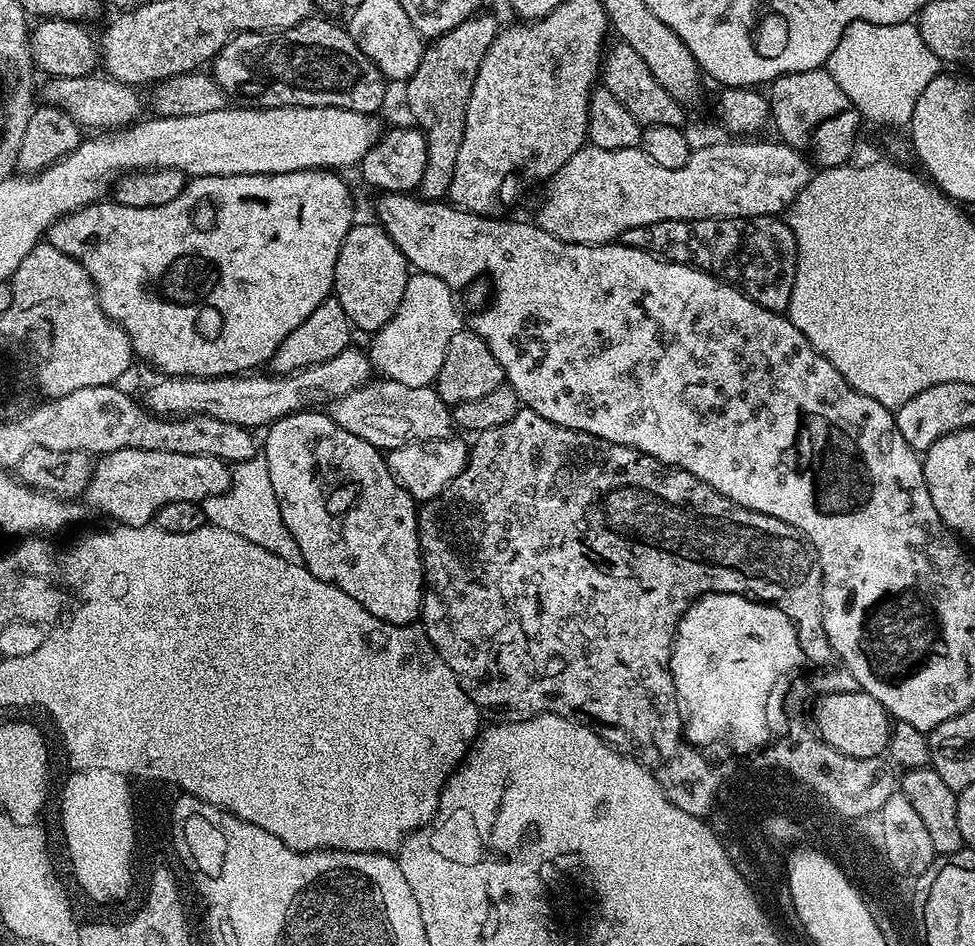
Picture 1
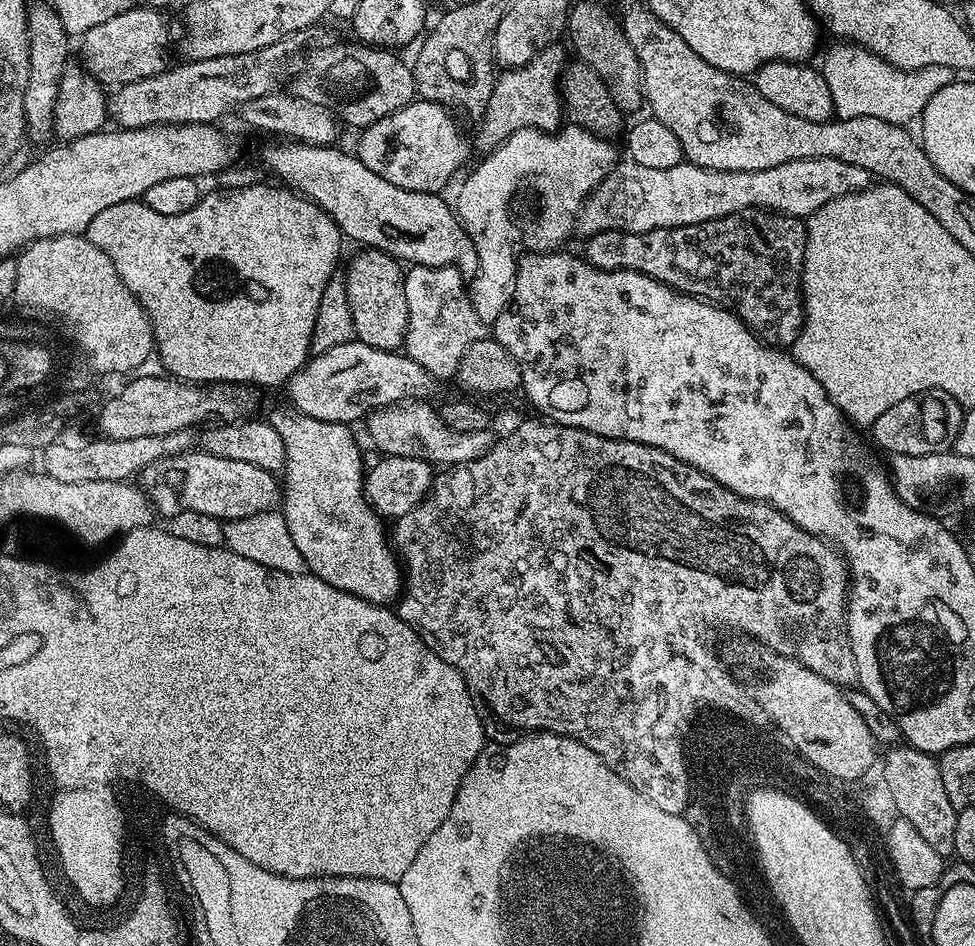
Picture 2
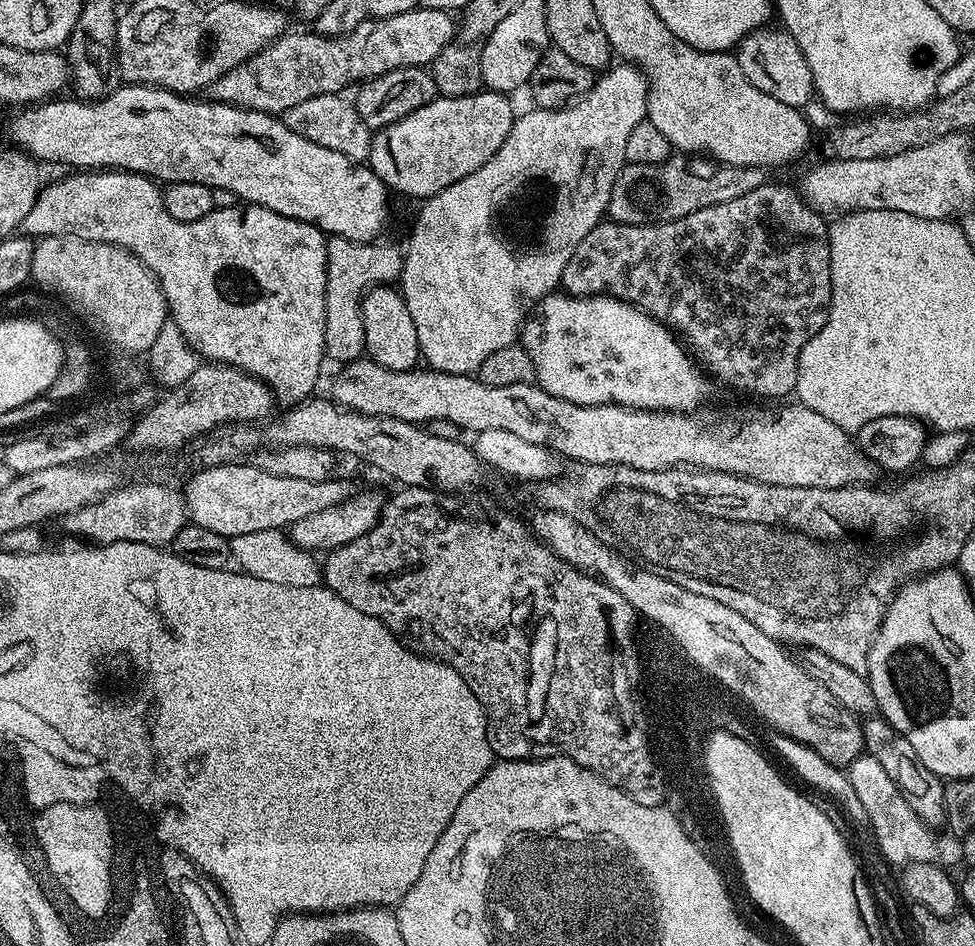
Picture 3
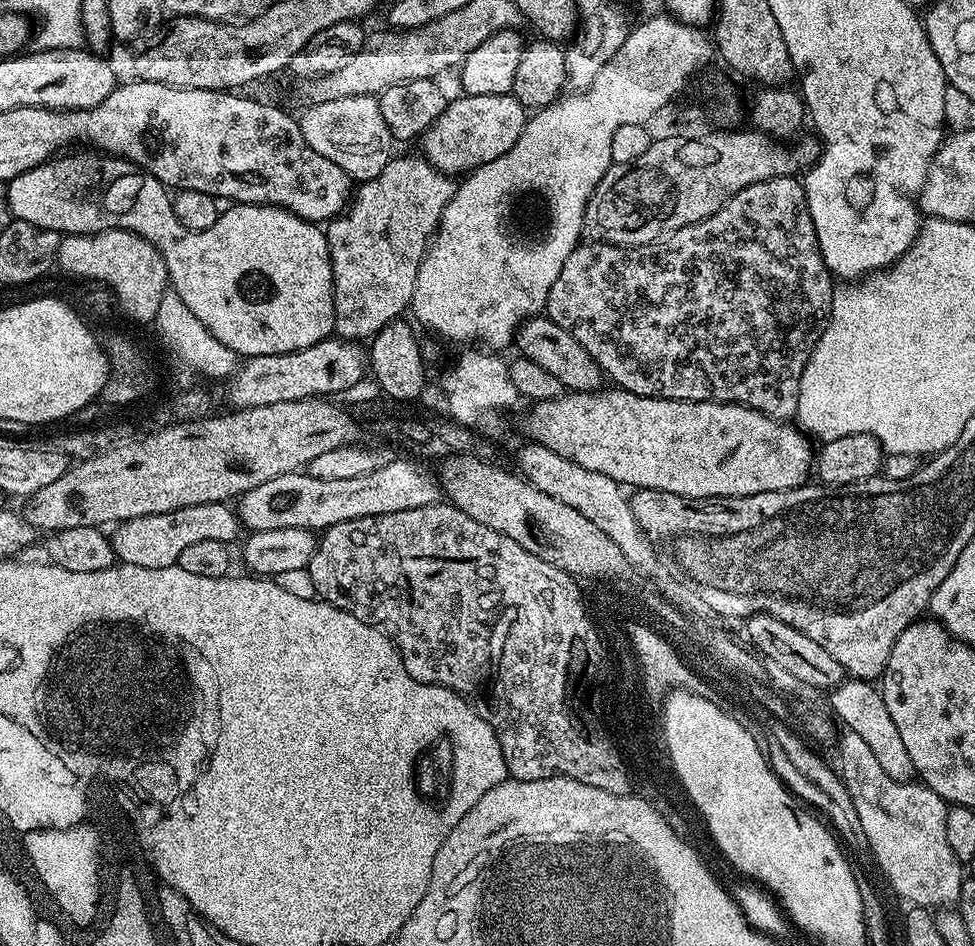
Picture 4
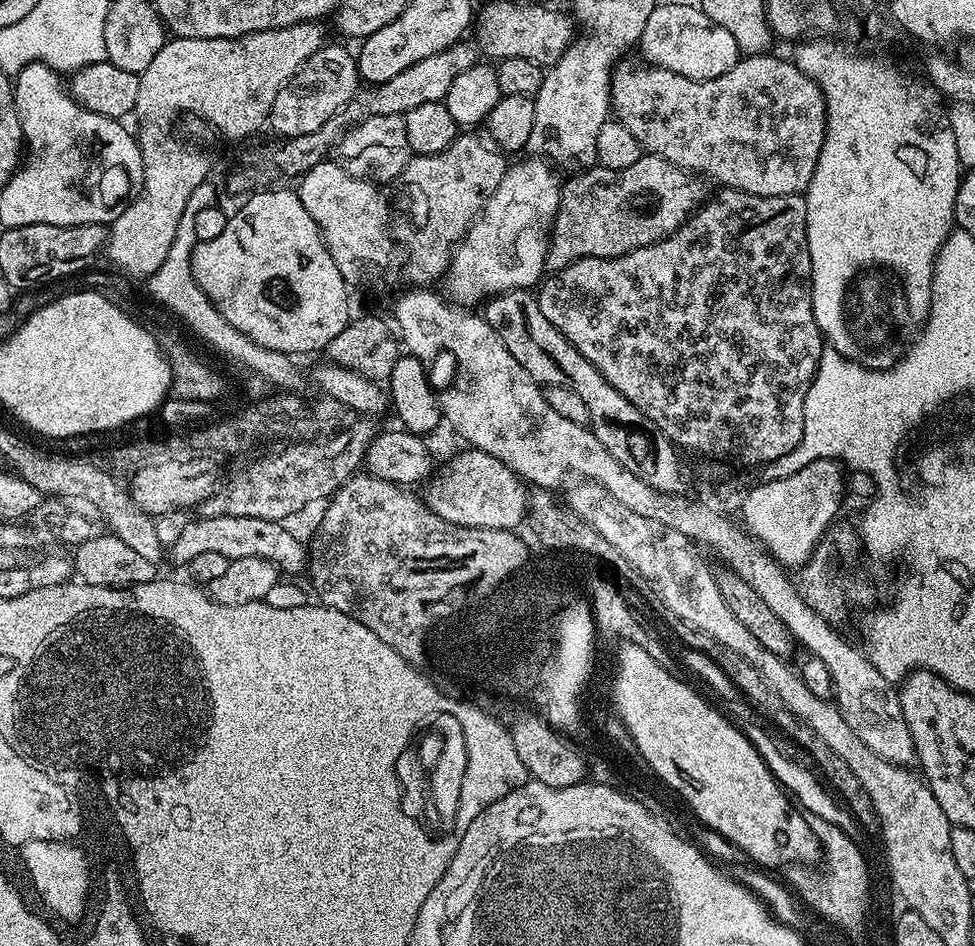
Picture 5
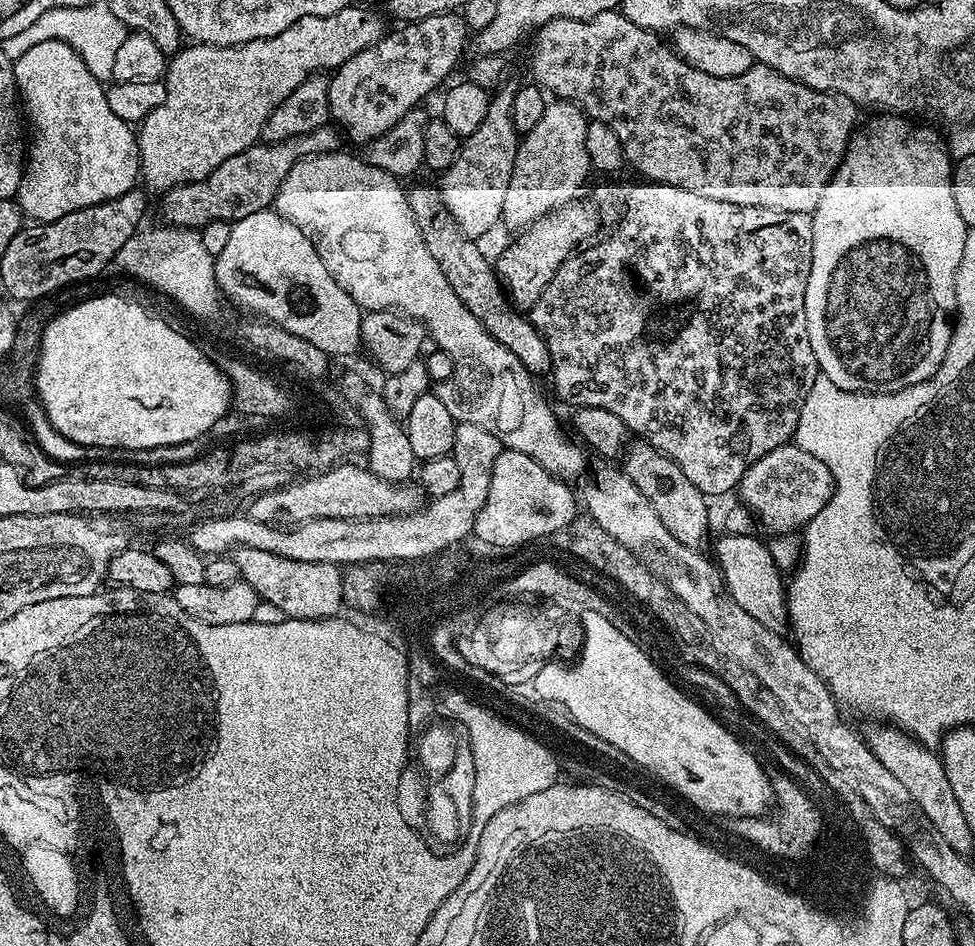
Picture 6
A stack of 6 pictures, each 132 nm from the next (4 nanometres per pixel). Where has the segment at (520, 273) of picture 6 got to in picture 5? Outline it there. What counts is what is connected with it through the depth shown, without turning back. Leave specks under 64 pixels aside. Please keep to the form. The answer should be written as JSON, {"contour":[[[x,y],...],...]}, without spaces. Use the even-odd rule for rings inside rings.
{"contour":[[[642,154],[638,162],[623,170],[592,166],[592,169],[561,185],[559,208],[549,233],[545,267],[557,272],[586,257],[608,259],[624,256],[636,248],[665,240],[670,233],[677,232],[691,218],[692,213],[709,199],[710,192],[704,189],[704,184],[701,177],[651,154]]]}

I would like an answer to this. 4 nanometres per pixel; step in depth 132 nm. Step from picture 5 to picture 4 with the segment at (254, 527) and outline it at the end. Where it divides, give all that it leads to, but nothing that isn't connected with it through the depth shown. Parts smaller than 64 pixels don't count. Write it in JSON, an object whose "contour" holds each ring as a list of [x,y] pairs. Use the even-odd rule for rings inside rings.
{"contour":[[[227,503],[199,504],[170,510],[166,514],[146,514],[142,518],[122,520],[111,529],[110,539],[115,559],[122,564],[165,568],[180,563],[182,550],[193,542],[222,542],[231,545],[232,539],[242,532],[239,515],[228,509]]]}

